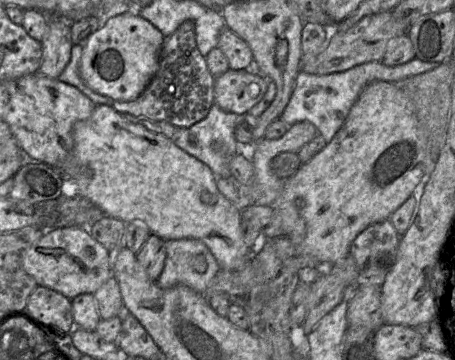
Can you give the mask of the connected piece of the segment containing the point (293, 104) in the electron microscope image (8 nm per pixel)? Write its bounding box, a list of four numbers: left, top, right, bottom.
[279,58,439,143]

